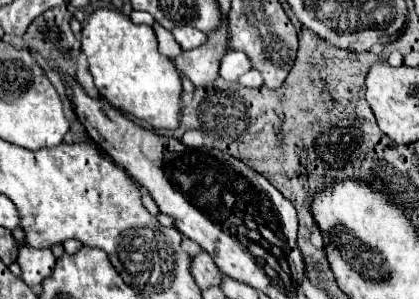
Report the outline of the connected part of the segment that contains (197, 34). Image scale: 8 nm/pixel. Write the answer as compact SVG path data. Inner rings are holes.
M175 26L175 30L171 30L171 34L175 36L175 40L179 42L179 46L183 50L197 48L205 42L205 34L201 30L195 30L193 26Z

